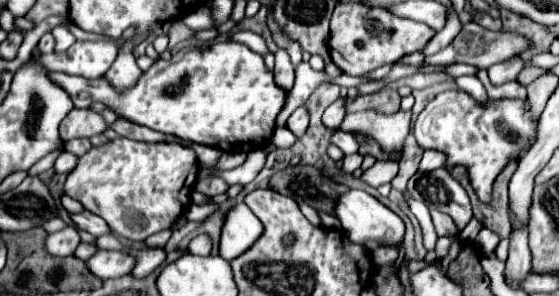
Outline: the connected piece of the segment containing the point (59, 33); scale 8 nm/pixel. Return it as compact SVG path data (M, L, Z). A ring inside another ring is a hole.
M56 26L56 28L52 30L52 34L54 34L54 38L56 38L56 52L68 50L68 48L76 42L76 38L74 38L74 36L70 34L70 30L64 28L64 26Z

